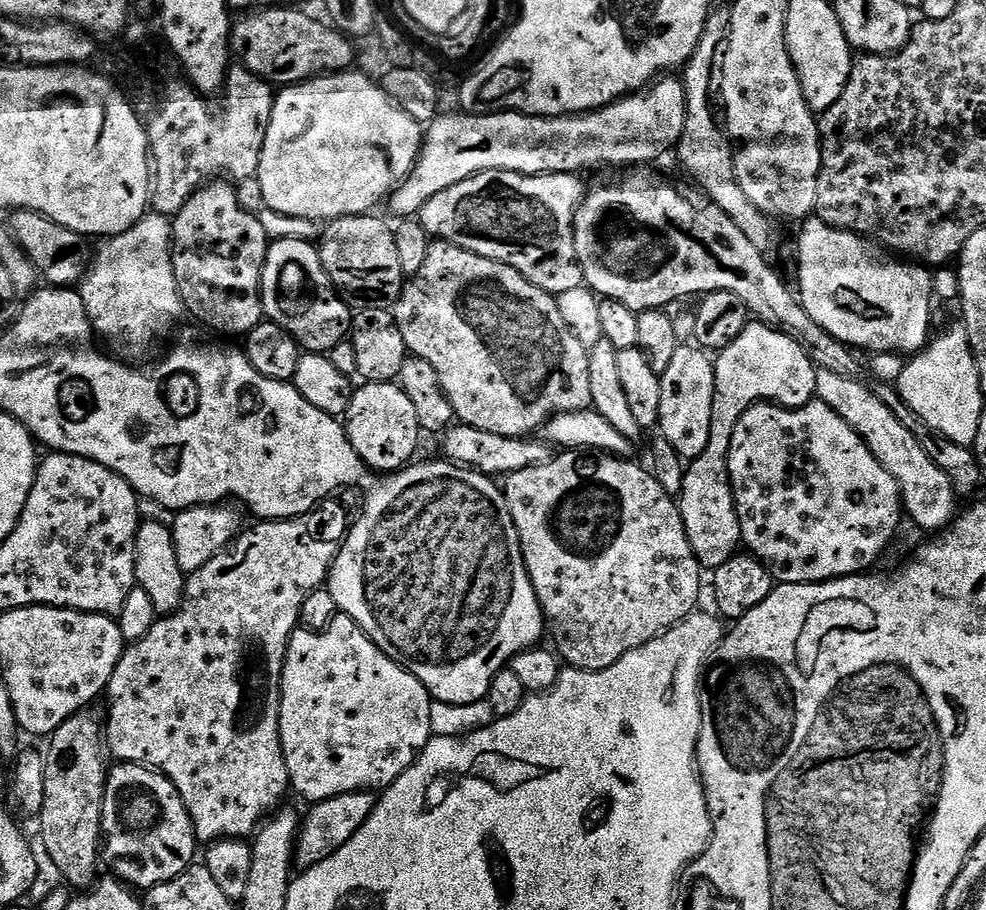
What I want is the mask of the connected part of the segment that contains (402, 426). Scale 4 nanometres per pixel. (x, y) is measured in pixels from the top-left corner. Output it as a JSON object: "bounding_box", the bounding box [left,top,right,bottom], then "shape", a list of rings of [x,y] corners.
{"bounding_box":[342,382,422,474],"shape":[[[396,382],[361,383],[353,391],[352,401],[342,423],[344,431],[348,434],[348,441],[354,446],[360,459],[369,469],[377,468],[377,473],[380,474],[391,474],[405,467],[415,457],[412,455],[415,454],[416,447],[419,446],[420,439],[422,439],[418,414],[414,410],[414,402],[410,402],[410,398],[406,398],[406,394]]]}

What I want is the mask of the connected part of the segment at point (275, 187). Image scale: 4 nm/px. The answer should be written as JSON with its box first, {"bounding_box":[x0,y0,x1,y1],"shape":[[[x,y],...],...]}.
{"bounding_box":[254,70,425,222],"shape":[[[349,70],[346,72],[329,72],[313,76],[302,84],[284,86],[279,89],[274,110],[270,114],[270,126],[266,130],[266,142],[262,146],[262,158],[257,160],[254,176],[262,184],[264,207],[268,212],[277,212],[280,216],[293,216],[296,220],[324,220],[331,222],[340,216],[362,216],[373,211],[375,204],[383,205],[396,187],[412,172],[416,159],[420,157],[420,147],[424,144],[425,125],[418,123],[410,114],[400,109],[400,105],[384,93],[383,87],[376,84],[364,72]]]}

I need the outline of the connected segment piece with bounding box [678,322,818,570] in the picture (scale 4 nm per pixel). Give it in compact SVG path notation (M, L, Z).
M749 322L743 330L725 348L719 349L714 360L716 366L716 389L714 390L714 406L710 414L710 442L698 458L691 461L684 469L684 485L678 497L680 516L684 520L684 529L692 552L696 555L701 569L715 570L722 566L731 556L737 555L741 547L740 523L736 513L736 499L732 497L732 483L728 477L728 451L734 434L734 426L738 426L738 418L754 404L771 402L781 408L801 408L816 396L816 373L807 348L794 336L772 328L768 324Z

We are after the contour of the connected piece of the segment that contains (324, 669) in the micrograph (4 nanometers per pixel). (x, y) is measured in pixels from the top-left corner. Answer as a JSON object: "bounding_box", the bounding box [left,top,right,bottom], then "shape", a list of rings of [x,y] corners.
{"bounding_box":[280,614,433,802],"shape":[[[338,614],[325,628],[319,630],[297,630],[288,639],[288,653],[284,659],[284,673],[280,679],[280,741],[286,758],[288,783],[293,793],[305,796],[308,802],[334,798],[347,792],[380,790],[393,784],[398,777],[415,762],[422,749],[433,737],[431,730],[431,706],[433,699],[424,684],[414,674],[410,674],[396,660],[391,660],[384,651],[371,640],[362,629],[346,615]]]}

